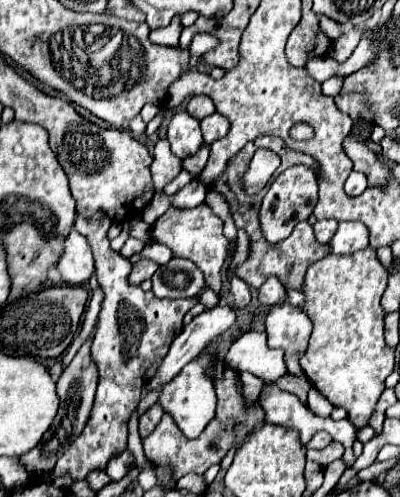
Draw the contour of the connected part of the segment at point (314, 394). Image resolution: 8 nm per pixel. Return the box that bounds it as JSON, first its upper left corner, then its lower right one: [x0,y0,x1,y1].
[308,387,334,417]

